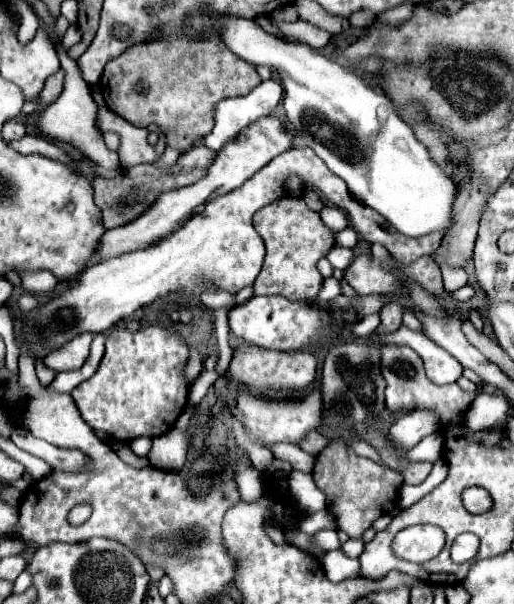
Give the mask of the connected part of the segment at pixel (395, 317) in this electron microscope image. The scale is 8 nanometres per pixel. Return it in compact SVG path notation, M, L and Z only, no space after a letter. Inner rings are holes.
M393 301L393 303L387 303L383 309L381 309L381 325L379 329L375 331L375 335L389 335L389 333L395 333L399 327L401 327L401 313L403 313L403 307L399 301Z

